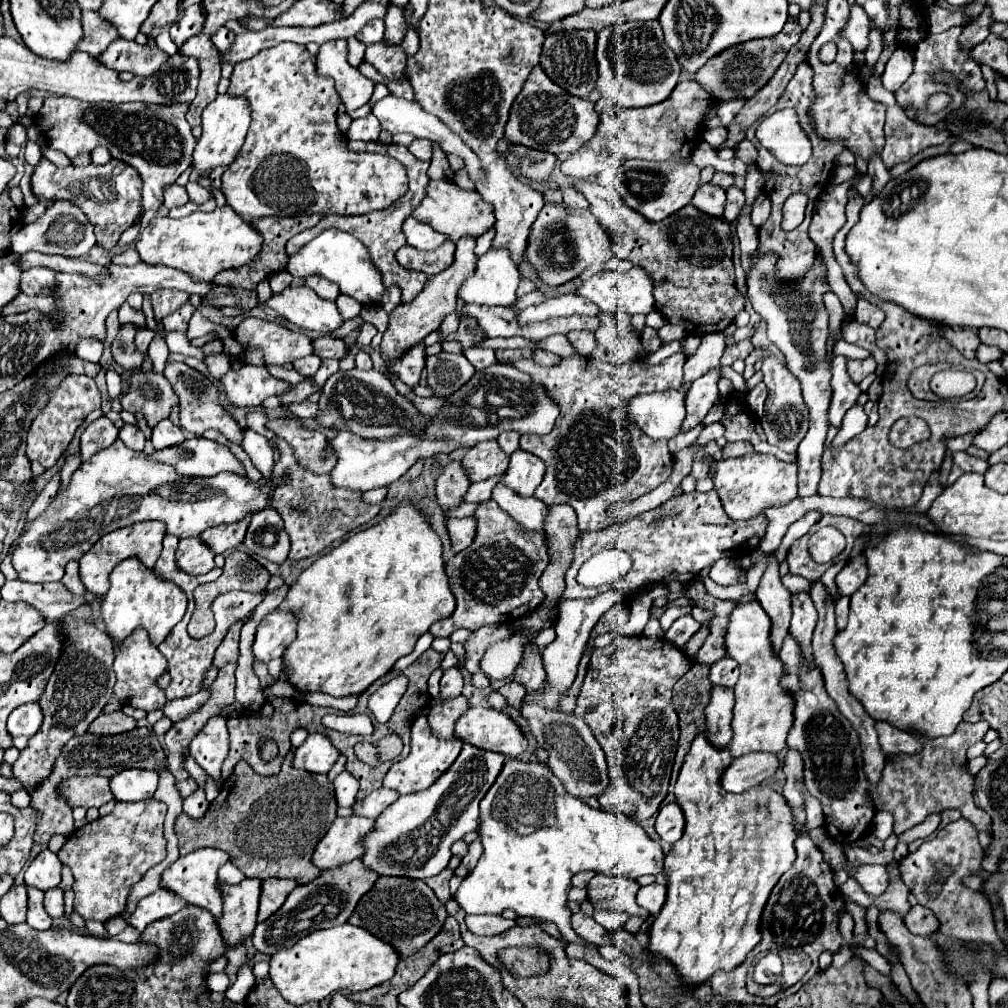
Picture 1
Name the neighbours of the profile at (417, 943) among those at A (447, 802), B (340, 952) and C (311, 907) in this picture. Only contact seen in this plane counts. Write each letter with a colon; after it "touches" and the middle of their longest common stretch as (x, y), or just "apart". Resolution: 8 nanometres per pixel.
A: touches (402, 876)
B: touches (377, 938)
C: touches (360, 898)

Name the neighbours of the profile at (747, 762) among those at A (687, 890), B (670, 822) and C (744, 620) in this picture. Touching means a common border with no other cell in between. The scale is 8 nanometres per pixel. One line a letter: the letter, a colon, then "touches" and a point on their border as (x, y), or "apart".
A: touches (734, 792)
B: apart
C: touches (755, 751)

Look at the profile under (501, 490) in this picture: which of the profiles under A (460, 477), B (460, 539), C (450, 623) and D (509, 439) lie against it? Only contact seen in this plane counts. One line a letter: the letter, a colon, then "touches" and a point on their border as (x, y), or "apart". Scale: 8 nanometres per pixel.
A: apart
B: apart
C: touches (510, 514)
D: apart

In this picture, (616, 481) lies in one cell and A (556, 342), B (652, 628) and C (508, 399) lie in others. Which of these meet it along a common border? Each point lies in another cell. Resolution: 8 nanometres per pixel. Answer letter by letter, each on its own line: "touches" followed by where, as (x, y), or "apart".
A: touches (569, 356)
B: apart
C: touches (547, 392)

